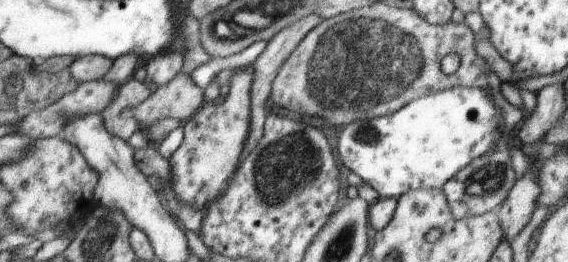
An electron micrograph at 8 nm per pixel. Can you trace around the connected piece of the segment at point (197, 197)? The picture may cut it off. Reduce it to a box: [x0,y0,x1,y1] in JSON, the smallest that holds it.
[169,63,255,210]

